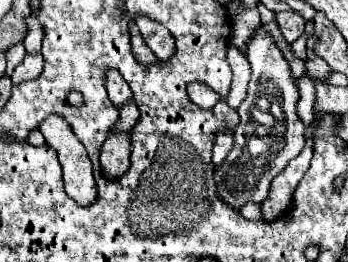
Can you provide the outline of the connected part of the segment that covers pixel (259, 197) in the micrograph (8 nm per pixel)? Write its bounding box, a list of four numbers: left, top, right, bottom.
[213,27,305,209]

